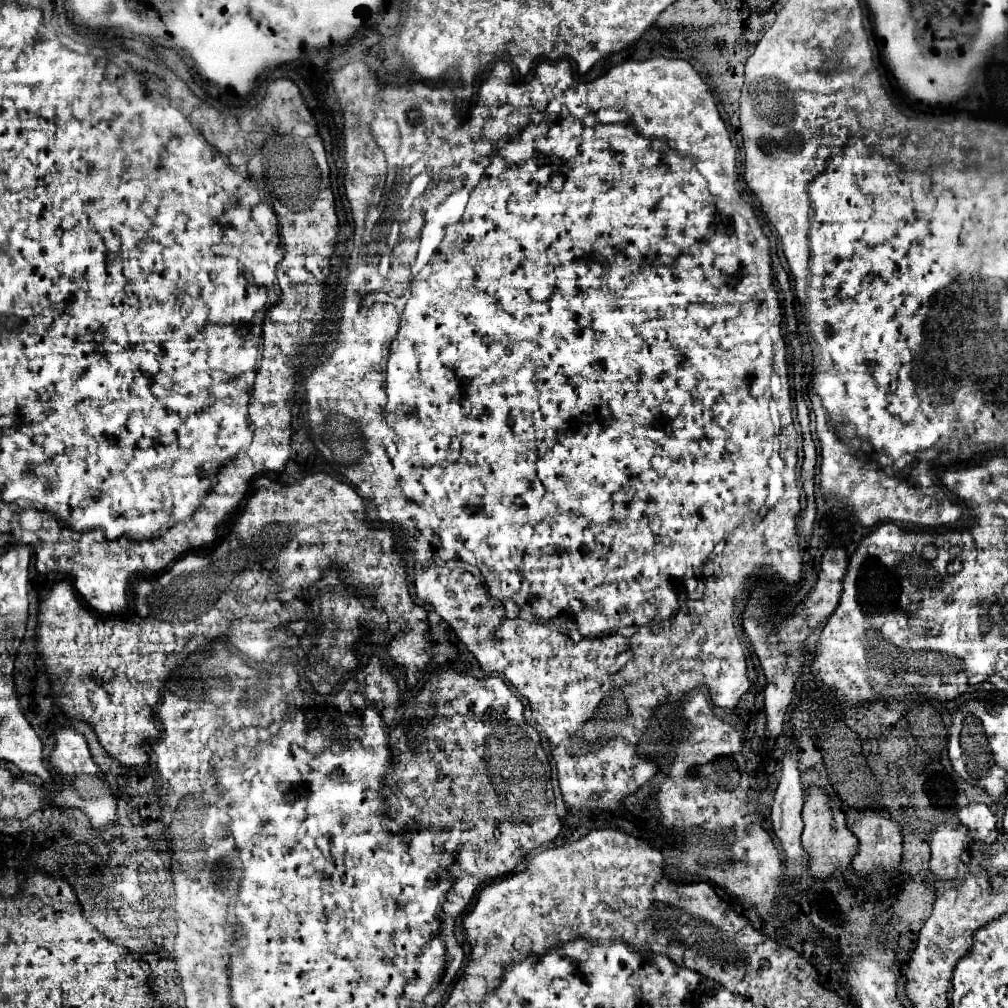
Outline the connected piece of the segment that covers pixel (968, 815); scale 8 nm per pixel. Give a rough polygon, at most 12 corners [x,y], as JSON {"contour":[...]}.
{"contour":[[972,802],[956,814],[974,842],[998,836],[994,812]]}

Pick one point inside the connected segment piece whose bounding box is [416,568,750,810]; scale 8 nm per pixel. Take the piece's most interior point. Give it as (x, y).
(598, 765)

